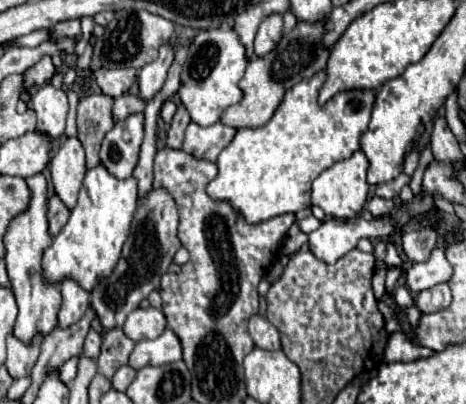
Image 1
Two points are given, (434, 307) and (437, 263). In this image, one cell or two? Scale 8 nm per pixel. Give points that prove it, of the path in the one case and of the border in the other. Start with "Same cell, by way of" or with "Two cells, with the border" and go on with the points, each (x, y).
Two cells, with the border (414, 295), (417, 295), (418, 293), (425, 291), (426, 289), (432, 289), (432, 287), (435, 287), (436, 285), (442, 283)

